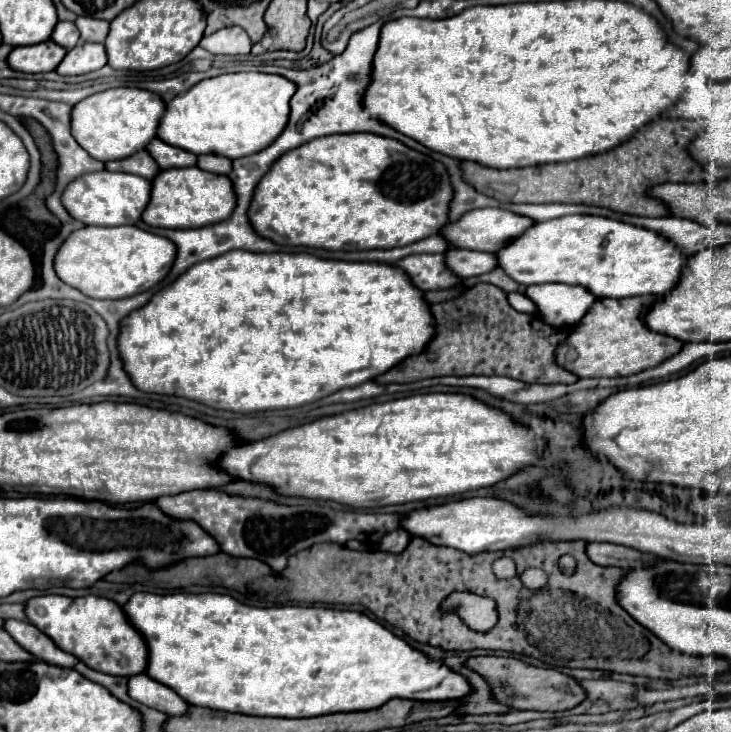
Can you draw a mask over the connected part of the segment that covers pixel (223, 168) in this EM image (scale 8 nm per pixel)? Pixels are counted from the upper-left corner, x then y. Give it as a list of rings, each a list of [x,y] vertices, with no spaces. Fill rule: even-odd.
[[[216,154],[198,156],[196,166],[206,170],[206,172],[214,172],[214,174],[228,174],[230,172],[230,160],[222,158],[222,156],[216,156]]]

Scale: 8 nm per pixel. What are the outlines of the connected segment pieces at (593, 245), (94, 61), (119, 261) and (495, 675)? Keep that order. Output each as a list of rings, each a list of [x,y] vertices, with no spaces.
[[[562,216],[546,222],[536,222],[524,234],[520,234],[508,246],[496,252],[498,268],[502,268],[518,284],[532,286],[560,282],[570,286],[582,286],[590,290],[596,298],[664,294],[678,282],[684,258],[686,256],[672,242],[666,242],[666,238],[658,238],[658,234],[648,232],[646,228],[630,226],[602,216]]]
[[[86,42],[68,50],[66,58],[58,64],[56,72],[58,74],[86,74],[86,72],[102,68],[106,62],[108,58],[106,58],[104,44]]]
[[[84,226],[74,230],[54,256],[54,270],[62,282],[92,298],[128,298],[156,286],[174,262],[174,244],[138,226]]]
[[[478,656],[468,660],[468,668],[482,674],[494,688],[494,696],[498,702],[514,706],[518,710],[570,710],[586,700],[586,690],[580,682],[568,674],[550,668],[536,668],[516,658],[498,658],[498,656]]]

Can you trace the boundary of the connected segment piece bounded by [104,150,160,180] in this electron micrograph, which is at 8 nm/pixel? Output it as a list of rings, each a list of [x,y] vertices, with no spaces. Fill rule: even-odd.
[[[140,150],[136,154],[132,154],[130,158],[122,158],[122,160],[112,160],[104,164],[106,170],[112,172],[130,172],[136,176],[142,176],[146,180],[152,180],[158,174],[158,164],[154,162],[154,158],[150,158],[150,154],[146,154],[146,150]]]

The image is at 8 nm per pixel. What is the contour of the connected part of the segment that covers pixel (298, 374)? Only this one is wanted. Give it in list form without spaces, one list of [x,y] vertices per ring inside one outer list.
[[[232,250],[230,254],[222,254],[218,258],[200,262],[190,266],[184,274],[180,274],[172,284],[158,290],[148,304],[130,312],[130,316],[120,320],[118,334],[118,352],[124,364],[124,372],[130,382],[148,394],[164,394],[164,396],[184,396],[188,400],[200,402],[204,406],[228,412],[262,412],[262,410],[278,410],[278,408],[296,408],[310,402],[316,402],[328,394],[334,394],[342,388],[352,388],[362,382],[374,380],[378,374],[390,370],[408,356],[418,354],[426,342],[430,342],[430,308],[422,298],[420,290],[414,290],[402,270],[390,264],[378,262],[342,262],[342,260],[322,260],[310,254],[254,254],[244,250]]]

